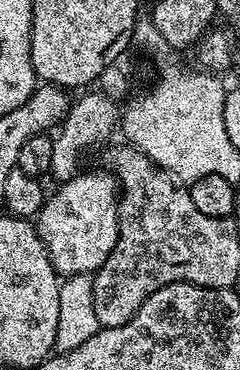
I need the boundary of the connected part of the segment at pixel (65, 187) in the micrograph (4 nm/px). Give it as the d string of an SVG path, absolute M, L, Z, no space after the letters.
M104 169L78 173L56 188L58 191L46 198L35 217L35 226L58 276L92 276L111 257L119 237L117 176Z

